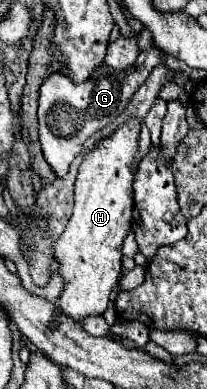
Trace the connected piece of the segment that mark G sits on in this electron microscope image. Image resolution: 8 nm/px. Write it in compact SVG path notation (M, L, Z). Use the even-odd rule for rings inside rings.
M152 45L142 51L134 67L114 71L108 65L96 67L82 83L74 83L60 73L52 73L40 87L38 99L38 131L42 153L56 175L66 175L74 157L82 151L82 143L98 129L110 125L128 105L132 93L146 81L150 71L162 63L164 51Z

